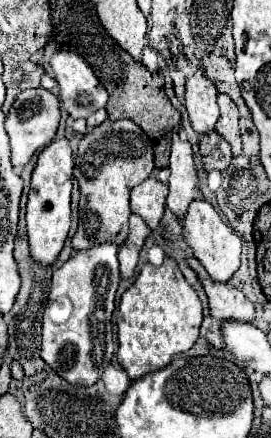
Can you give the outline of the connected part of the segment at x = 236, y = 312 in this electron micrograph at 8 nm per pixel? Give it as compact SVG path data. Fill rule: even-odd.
M187 258L189 266L195 270L199 276L205 294L209 298L209 310L211 316L217 320L241 320L241 322L251 322L255 316L253 304L245 298L241 290L227 282L215 282L207 276L207 270L199 264L195 258Z

